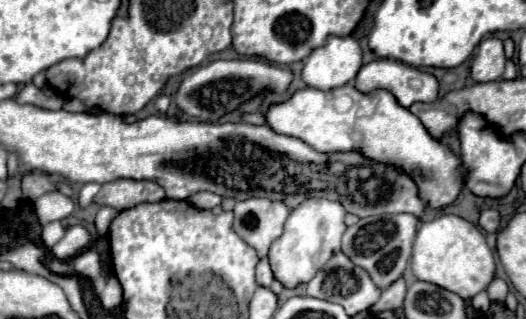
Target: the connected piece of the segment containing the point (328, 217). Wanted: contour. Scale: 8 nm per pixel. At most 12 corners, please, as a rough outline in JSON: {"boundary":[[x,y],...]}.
{"boundary":[[316,199],[290,213],[268,251],[284,287],[340,251],[346,211]]}

